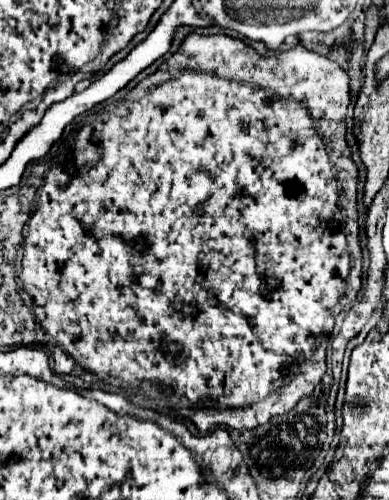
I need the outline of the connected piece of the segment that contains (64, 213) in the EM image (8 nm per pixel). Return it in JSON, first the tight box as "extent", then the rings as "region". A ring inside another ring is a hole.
{"extent":[19,32,363,432],"region":[[[191,32],[181,42],[179,50],[173,56],[169,56],[157,68],[155,74],[143,80],[143,88],[145,88],[145,82],[151,82],[149,86],[151,90],[143,90],[147,94],[141,100],[119,102],[113,108],[99,112],[91,124],[83,126],[77,132],[69,158],[65,158],[63,162],[55,162],[51,170],[47,172],[43,186],[37,190],[39,200],[35,204],[35,212],[29,220],[29,228],[25,234],[25,242],[23,242],[25,254],[21,262],[23,270],[19,278],[23,282],[23,290],[29,294],[37,322],[55,340],[53,348],[61,346],[53,354],[57,356],[55,366],[63,374],[73,374],[73,376],[83,374],[85,382],[93,382],[93,374],[97,374],[97,382],[115,384],[131,392],[131,398],[143,400],[145,396],[147,408],[155,412],[169,414],[171,410],[175,414],[175,404],[177,404],[181,414],[187,416],[201,432],[207,432],[211,426],[217,426],[217,420],[221,420],[221,408],[229,408],[225,410],[227,414],[231,414],[229,426],[253,430],[269,422],[273,416],[293,410],[301,398],[307,398],[313,394],[315,386],[321,382],[327,370],[325,352],[321,360],[315,360],[315,354],[317,354],[315,342],[327,348],[329,332],[323,330],[325,320],[331,315],[338,315],[347,307],[347,304],[356,300],[362,288],[363,254],[360,248],[359,224],[357,224],[359,214],[357,214],[357,204],[355,204],[359,170],[351,158],[351,150],[345,140],[347,138],[345,118],[347,118],[347,106],[351,102],[349,74],[337,62],[325,56],[319,56],[303,46],[295,46],[295,48],[289,48],[275,56],[265,58],[265,56],[259,56],[251,46],[247,46],[239,38],[233,38],[227,34],[201,36],[201,34]],[[293,362],[303,362],[303,364],[301,368],[297,368],[297,372],[289,374]],[[135,374],[145,374],[145,390],[141,390]]]}

